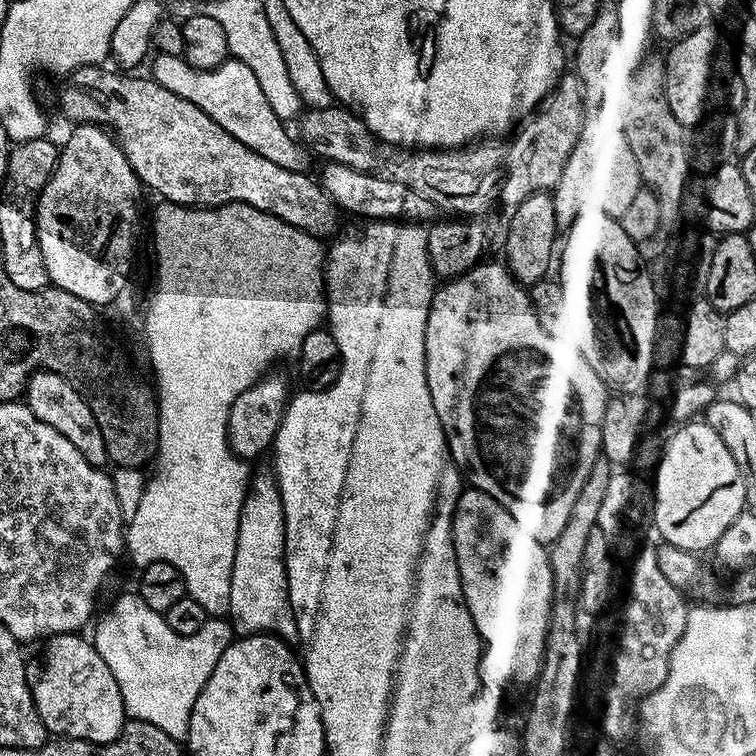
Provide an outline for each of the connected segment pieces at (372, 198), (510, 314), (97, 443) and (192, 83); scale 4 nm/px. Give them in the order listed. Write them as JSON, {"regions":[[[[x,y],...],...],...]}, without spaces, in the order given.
{"regions":[[[[324,162],[319,165],[320,189],[332,199],[341,213],[349,212],[352,216],[365,216],[368,222],[425,222],[431,221],[434,209],[426,198],[414,194],[410,186],[402,186],[402,182],[394,182],[390,178],[375,176],[372,172],[359,172],[350,166]]],[[[481,262],[464,275],[445,283],[448,285],[441,292],[439,289],[432,297],[432,308],[426,318],[426,378],[430,386],[430,398],[434,402],[434,410],[438,410],[438,422],[442,422],[442,430],[446,434],[449,457],[457,469],[462,470],[467,483],[498,501],[508,511],[510,518],[518,522],[518,530],[522,530],[526,539],[551,546],[558,534],[562,534],[566,518],[570,518],[570,510],[574,507],[582,486],[586,486],[586,478],[590,476],[594,462],[601,459],[602,414],[606,412],[610,390],[598,378],[598,374],[590,370],[586,358],[582,358],[580,352],[565,341],[564,345],[558,337],[552,336],[556,334],[541,326],[529,293],[514,279],[507,267],[503,263],[488,263]]],[[[43,370],[34,372],[24,385],[22,396],[28,409],[34,414],[34,418],[46,422],[46,426],[54,426],[54,430],[58,430],[58,434],[62,434],[62,438],[71,442],[74,450],[78,450],[78,454],[82,454],[82,458],[86,458],[86,462],[97,466],[109,463],[102,430],[90,410],[87,399],[82,395],[81,389],[71,380],[53,372]]],[[[157,55],[152,64],[151,79],[158,86],[170,90],[170,94],[178,94],[187,101],[194,102],[204,113],[213,118],[218,126],[222,126],[231,137],[250,148],[262,158],[277,162],[283,161],[284,155],[296,146],[295,137],[285,128],[285,123],[274,114],[266,94],[256,87],[255,83],[236,84],[237,61],[229,58],[217,68],[194,68],[181,56]]]]}

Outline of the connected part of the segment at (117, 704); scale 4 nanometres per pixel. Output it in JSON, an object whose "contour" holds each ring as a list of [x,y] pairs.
{"contour":[[[62,632],[47,641],[44,665],[31,681],[32,697],[40,721],[53,737],[109,744],[120,737],[126,723],[122,692],[118,690],[118,682],[114,682],[114,674],[110,674],[110,666],[102,662],[95,643],[82,637]]]}

